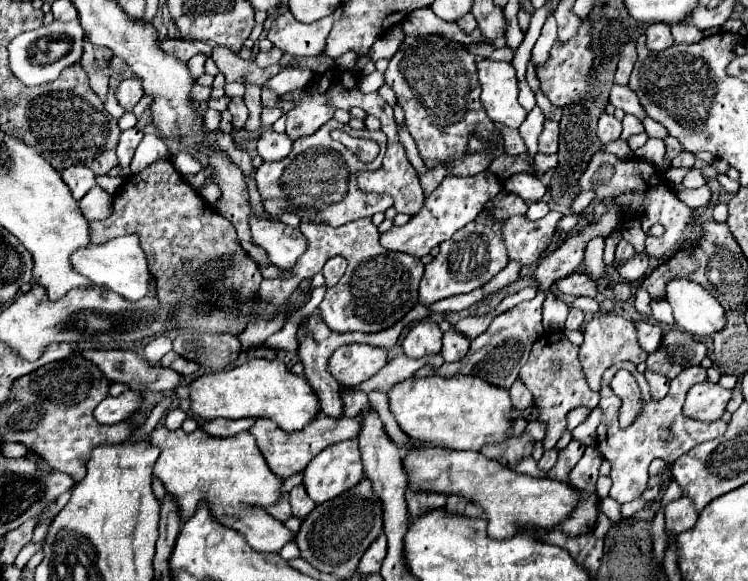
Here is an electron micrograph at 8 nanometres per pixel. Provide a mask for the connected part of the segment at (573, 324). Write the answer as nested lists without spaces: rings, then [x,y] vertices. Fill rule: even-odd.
[[[571,307],[571,309],[569,309],[569,317],[567,317],[567,321],[565,321],[565,327],[567,327],[567,329],[581,329],[583,319],[585,319],[585,317],[583,317],[583,311]]]

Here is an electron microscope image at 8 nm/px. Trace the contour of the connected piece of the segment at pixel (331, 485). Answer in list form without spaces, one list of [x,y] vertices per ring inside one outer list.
[[[357,439],[353,441],[341,441],[335,445],[329,445],[327,449],[323,449],[303,471],[303,485],[307,489],[307,495],[315,501],[315,503],[325,503],[329,499],[335,499],[337,495],[343,495],[345,491],[353,489],[357,483],[361,483],[361,479],[365,477],[363,473],[363,463],[361,463],[361,455],[359,455],[359,447],[357,447]]]

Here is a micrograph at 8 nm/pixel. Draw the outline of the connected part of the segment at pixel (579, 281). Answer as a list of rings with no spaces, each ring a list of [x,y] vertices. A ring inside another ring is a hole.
[[[571,273],[563,279],[557,279],[555,281],[555,289],[563,295],[571,295],[571,297],[581,297],[581,295],[587,295],[587,297],[593,297],[597,301],[603,301],[605,297],[597,291],[595,287],[595,281],[585,275],[585,273]]]

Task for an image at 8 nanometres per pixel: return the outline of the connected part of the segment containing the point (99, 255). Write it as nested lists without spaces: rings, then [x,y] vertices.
[[[125,235],[103,245],[89,245],[81,251],[75,251],[71,263],[75,271],[89,277],[95,285],[105,285],[127,301],[139,301],[153,291],[149,263],[145,259],[145,251],[141,251],[141,245],[137,243],[137,235]]]

